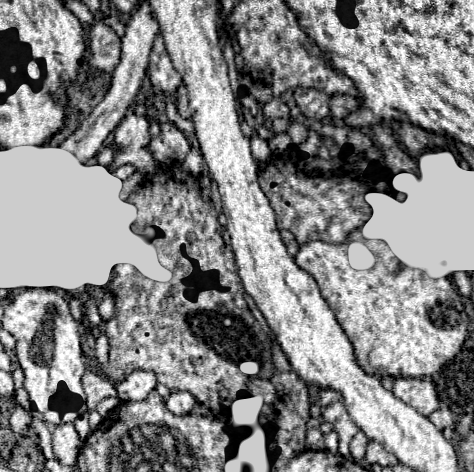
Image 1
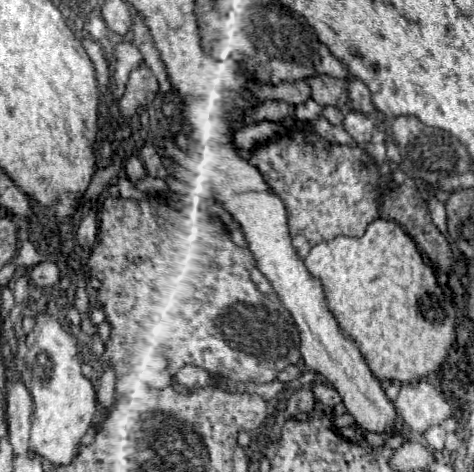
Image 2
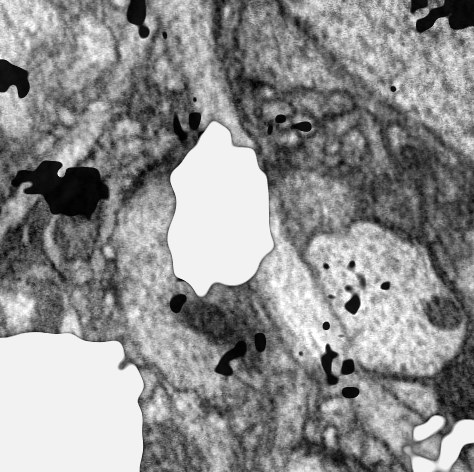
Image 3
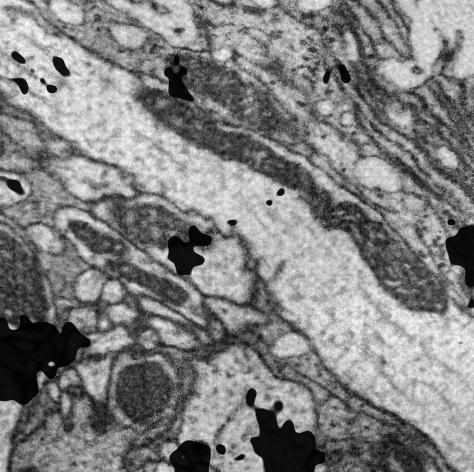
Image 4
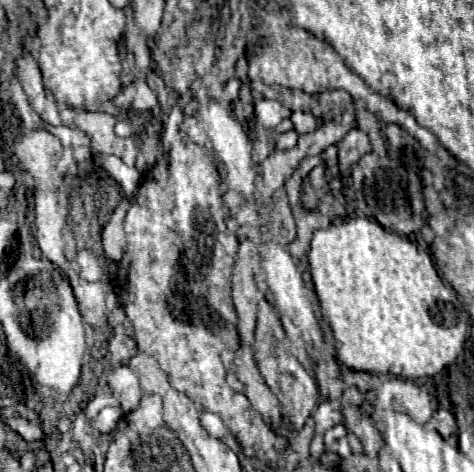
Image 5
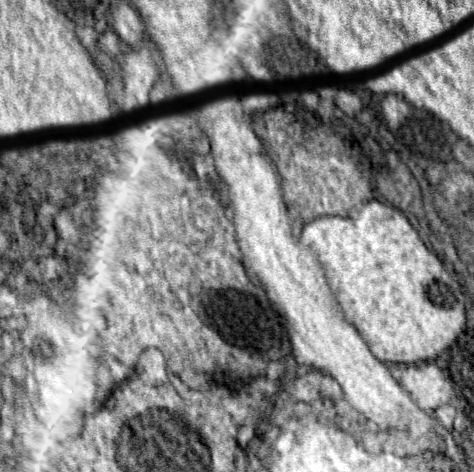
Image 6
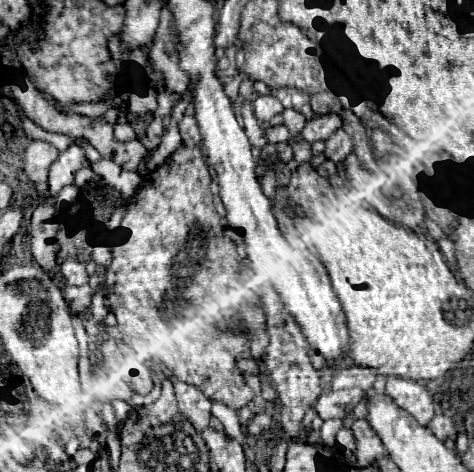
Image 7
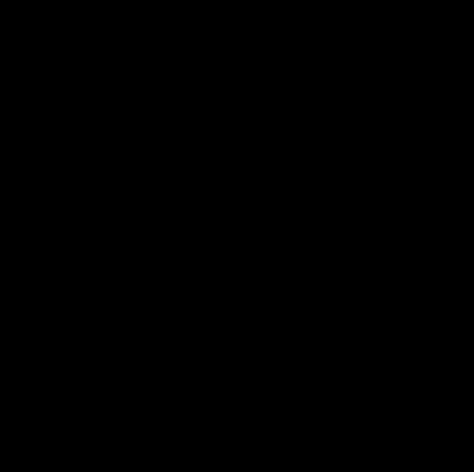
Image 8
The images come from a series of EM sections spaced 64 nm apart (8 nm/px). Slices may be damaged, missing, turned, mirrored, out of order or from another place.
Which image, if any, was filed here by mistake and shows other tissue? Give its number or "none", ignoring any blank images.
4

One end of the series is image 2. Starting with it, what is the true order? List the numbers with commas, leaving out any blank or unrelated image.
2, 6, 1, 3, 7, 5

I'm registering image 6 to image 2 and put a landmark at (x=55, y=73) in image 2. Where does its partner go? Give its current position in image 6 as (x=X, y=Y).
(x=70, y=91)

